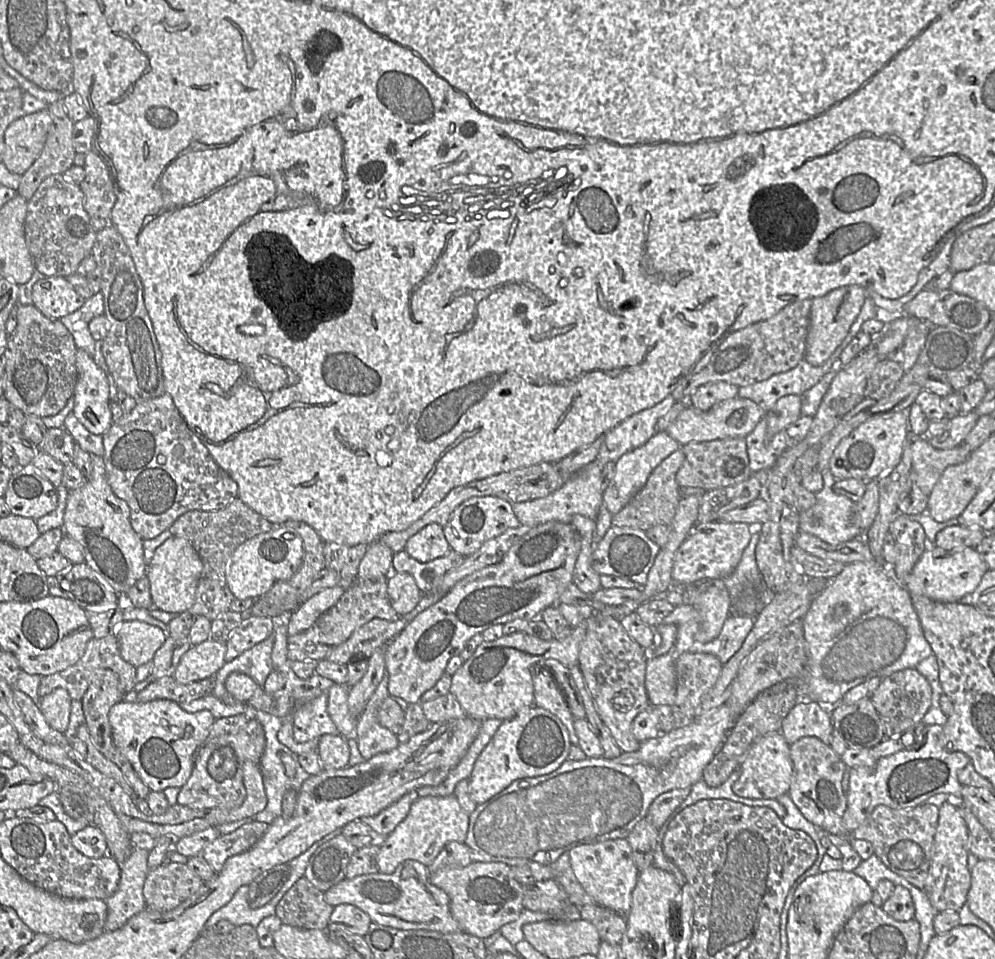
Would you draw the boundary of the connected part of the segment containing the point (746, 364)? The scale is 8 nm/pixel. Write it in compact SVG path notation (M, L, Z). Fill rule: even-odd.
M811 299L794 302L783 308L775 316L730 334L712 354L708 364L700 372L679 382L676 388L671 392L671 396L676 402L688 401L689 397L699 387L708 383L725 381L739 387L744 387L794 368L804 358L810 323L811 305Z

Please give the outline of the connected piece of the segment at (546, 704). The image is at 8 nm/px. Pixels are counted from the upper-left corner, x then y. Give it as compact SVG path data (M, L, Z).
M534 667L532 679L534 705L557 716L567 728L571 744L578 745L578 737L573 725L575 718L552 673L546 668Z

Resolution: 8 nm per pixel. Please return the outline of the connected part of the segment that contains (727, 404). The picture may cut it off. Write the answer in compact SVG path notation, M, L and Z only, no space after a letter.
M736 396L724 400L708 411L700 411L687 405L677 419L665 430L681 445L730 437L746 437L765 416L766 412L754 401Z

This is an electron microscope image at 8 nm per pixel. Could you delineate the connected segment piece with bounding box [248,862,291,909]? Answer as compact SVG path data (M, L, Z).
M289 862L276 865L258 875L248 884L248 904L257 909L267 904L291 875Z

